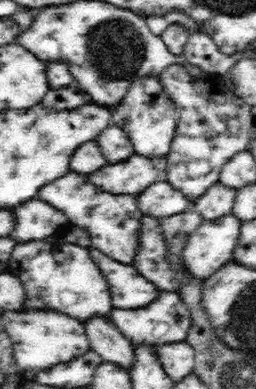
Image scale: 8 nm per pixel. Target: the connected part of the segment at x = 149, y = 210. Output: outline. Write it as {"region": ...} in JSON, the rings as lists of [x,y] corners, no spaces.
{"region":[[[166,181],[145,187],[137,196],[137,208],[142,217],[167,218],[192,209],[189,199]]]}

